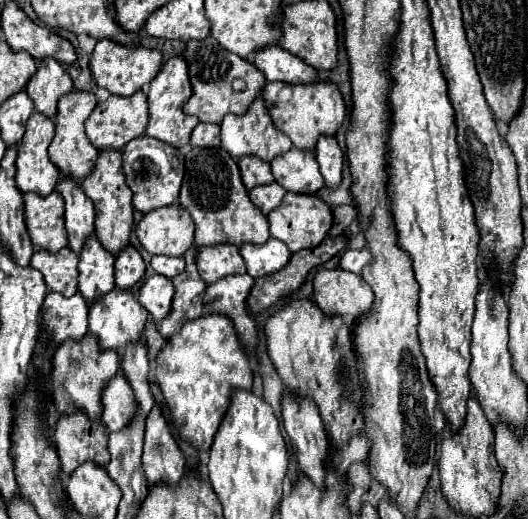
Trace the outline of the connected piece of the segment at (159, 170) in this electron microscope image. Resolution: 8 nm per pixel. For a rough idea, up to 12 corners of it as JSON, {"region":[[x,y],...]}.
{"region":[[150,136],[124,146],[136,210],[178,200],[184,154]]}

